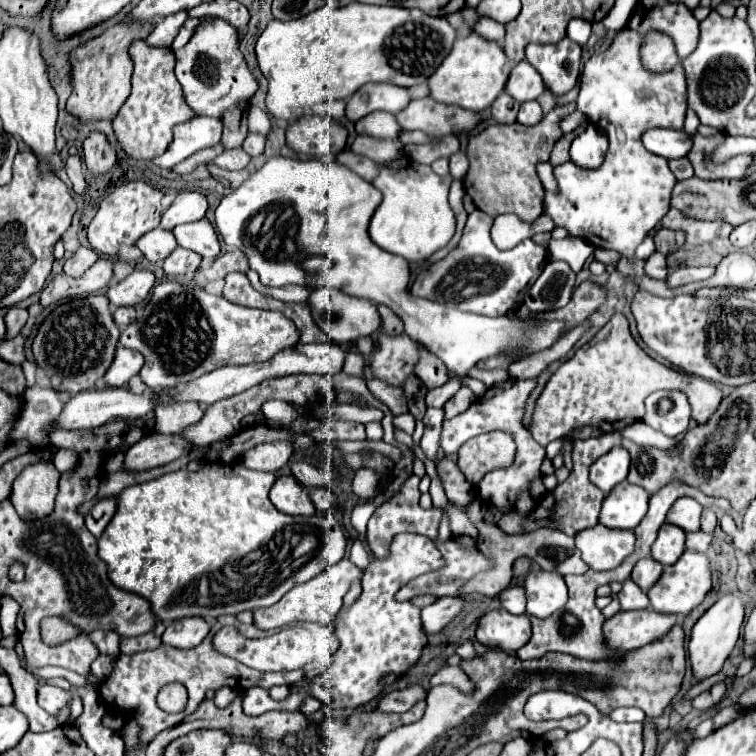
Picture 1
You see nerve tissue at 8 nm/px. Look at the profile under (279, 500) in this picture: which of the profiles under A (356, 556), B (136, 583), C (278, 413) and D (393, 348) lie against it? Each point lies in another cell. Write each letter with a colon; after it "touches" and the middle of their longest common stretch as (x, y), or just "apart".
A: apart
B: touches (281, 511)
C: apart
D: apart

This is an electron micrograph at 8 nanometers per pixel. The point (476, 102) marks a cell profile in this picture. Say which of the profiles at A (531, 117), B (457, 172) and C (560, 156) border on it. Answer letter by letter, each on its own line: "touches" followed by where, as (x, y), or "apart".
A: apart
B: apart
C: apart

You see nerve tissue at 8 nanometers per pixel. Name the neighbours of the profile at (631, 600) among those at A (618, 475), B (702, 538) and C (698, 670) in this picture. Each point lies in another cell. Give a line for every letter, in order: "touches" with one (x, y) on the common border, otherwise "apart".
A: apart
B: apart
C: apart

